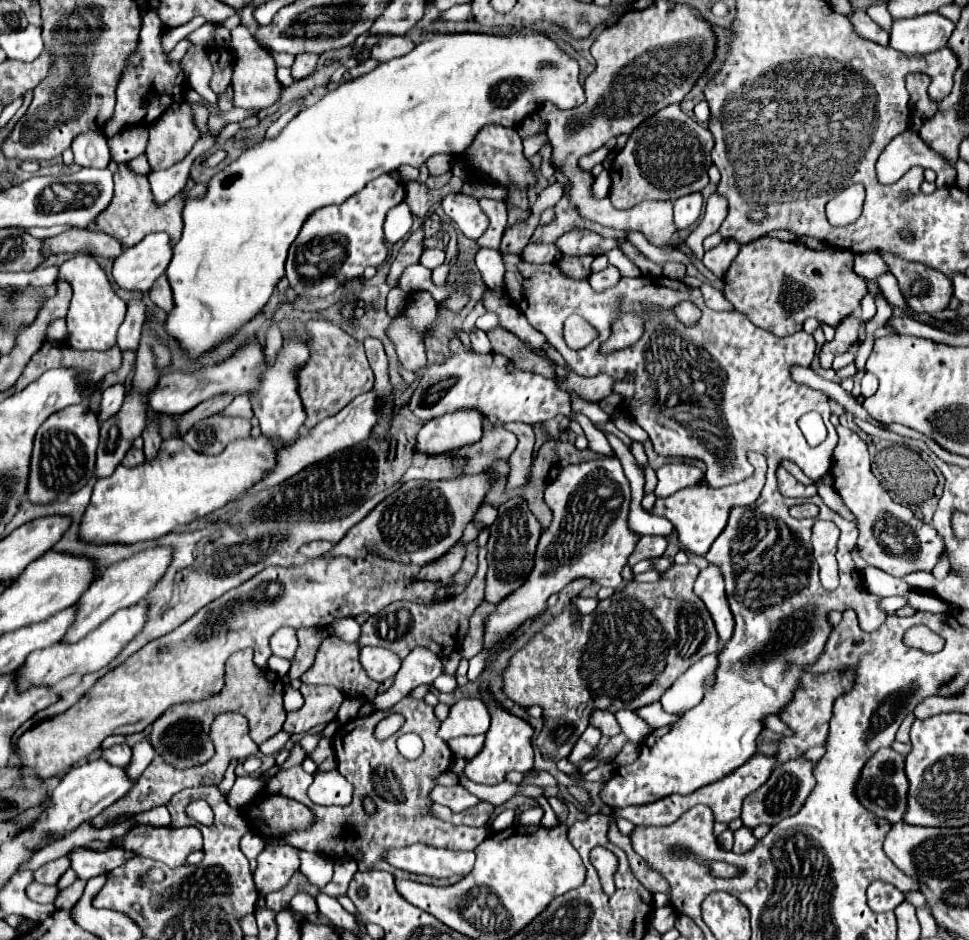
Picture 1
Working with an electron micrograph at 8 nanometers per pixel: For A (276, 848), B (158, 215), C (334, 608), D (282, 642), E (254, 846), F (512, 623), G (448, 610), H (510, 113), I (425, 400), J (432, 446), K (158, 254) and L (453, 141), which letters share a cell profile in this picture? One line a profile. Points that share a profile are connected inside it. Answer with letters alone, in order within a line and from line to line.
A
B
C
D
E
F
G
H L
I
J
K

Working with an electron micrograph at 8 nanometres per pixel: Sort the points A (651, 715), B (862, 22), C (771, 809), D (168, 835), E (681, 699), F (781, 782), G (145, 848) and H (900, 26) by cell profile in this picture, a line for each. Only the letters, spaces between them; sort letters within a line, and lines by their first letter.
A
B
C F
D G
E
H

